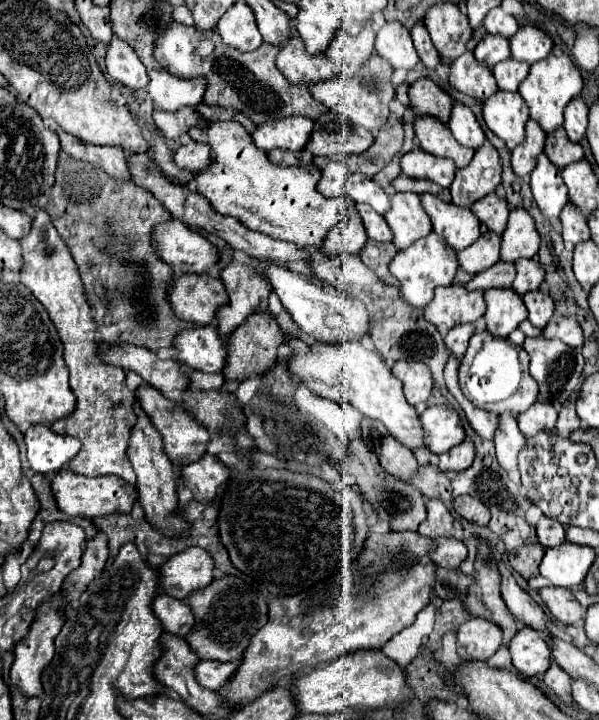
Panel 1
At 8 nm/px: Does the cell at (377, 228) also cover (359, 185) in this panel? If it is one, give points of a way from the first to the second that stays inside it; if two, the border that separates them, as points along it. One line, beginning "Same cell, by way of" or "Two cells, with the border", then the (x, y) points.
Two cells, with the border (356, 203), (370, 204), (370, 207), (373, 207), (374, 211), (377, 211), (379, 214), (383, 215)

